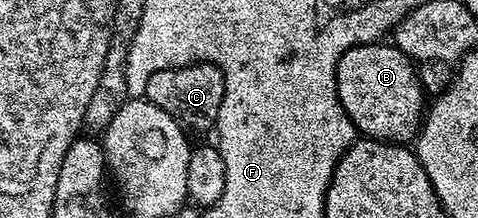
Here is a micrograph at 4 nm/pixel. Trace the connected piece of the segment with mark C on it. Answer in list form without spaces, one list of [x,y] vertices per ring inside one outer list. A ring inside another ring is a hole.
[[[190,63],[186,67],[164,69],[148,77],[144,98],[170,114],[187,132],[215,130],[224,97],[222,70],[211,63]]]

